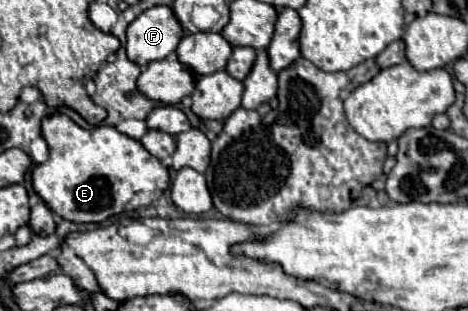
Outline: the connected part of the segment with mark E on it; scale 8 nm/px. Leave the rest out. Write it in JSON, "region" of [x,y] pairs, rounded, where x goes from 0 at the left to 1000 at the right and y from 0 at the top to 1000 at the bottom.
{"region":[[[118,363],[92,383],[88,434],[105,466],[105,511],[71,537],[71,556],[66,556],[71,608],[113,685],[122,685],[143,711],[216,717],[263,678],[288,678],[297,666],[314,666],[327,646],[335,646],[361,595],[357,537],[335,505],[327,505],[293,447],[280,447],[254,428],[246,408],[212,402],[186,421],[165,395],[156,395],[143,370]]]}

